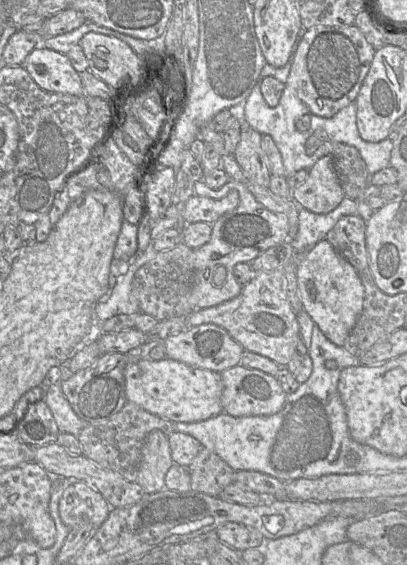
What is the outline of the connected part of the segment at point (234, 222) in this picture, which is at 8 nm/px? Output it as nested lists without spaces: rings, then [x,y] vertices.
[[[202,179],[194,185],[194,195],[221,199],[231,191],[237,191],[239,204],[236,209],[222,215],[212,224],[210,240],[200,248],[194,250],[194,268],[196,270],[196,284],[189,297],[193,311],[210,308],[237,297],[243,286],[234,275],[233,267],[237,263],[250,263],[265,250],[277,244],[288,242],[289,223],[284,214],[268,210],[258,202],[245,185],[236,181],[228,181],[221,188],[209,188]]]

